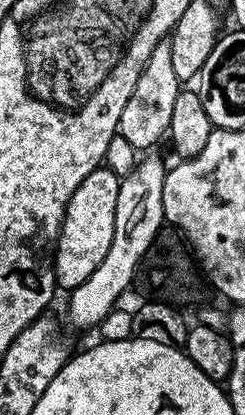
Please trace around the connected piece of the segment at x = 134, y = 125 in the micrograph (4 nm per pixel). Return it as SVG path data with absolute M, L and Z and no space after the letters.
M164 40L150 53L141 77L133 87L133 96L129 96L125 109L121 111L117 133L125 136L125 140L129 140L129 144L133 144L137 152L150 151L147 149L157 145L159 137L167 134L169 120L173 120L173 103L177 100L180 89L181 83L177 80L177 72L173 72L171 44L170 41Z

